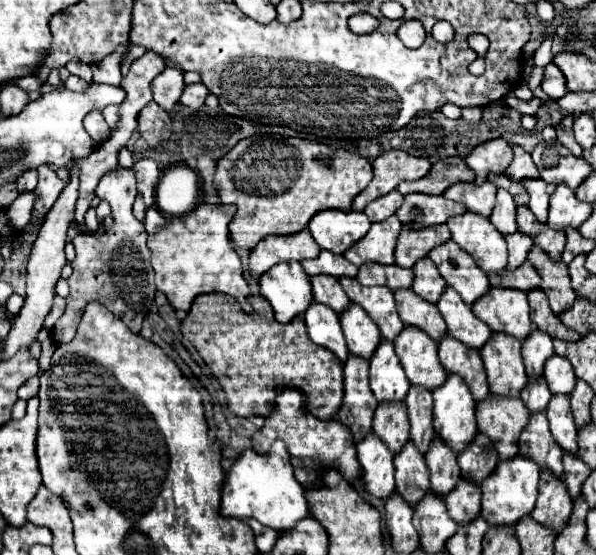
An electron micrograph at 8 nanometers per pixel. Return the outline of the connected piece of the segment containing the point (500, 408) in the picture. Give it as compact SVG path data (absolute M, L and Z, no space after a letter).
M490 395L486 403L476 405L476 417L478 431L492 441L500 461L514 459L518 455L518 435L530 419L522 399L500 399Z

